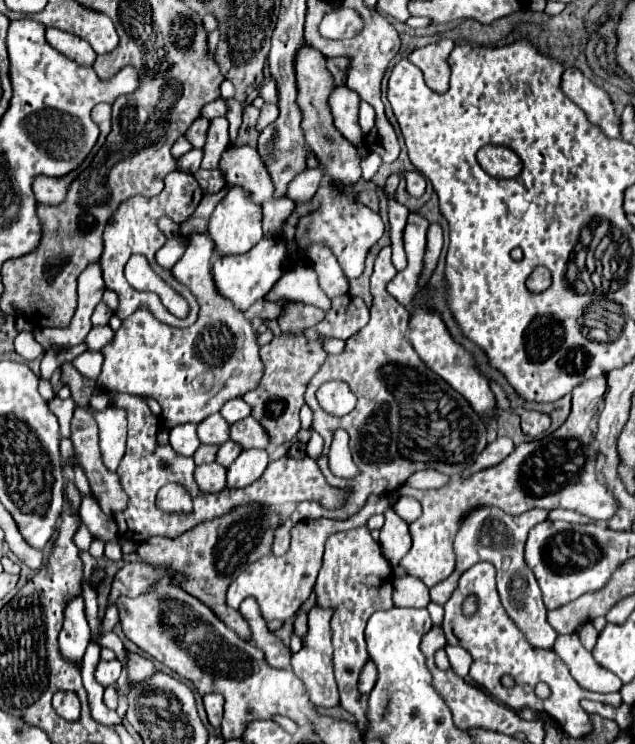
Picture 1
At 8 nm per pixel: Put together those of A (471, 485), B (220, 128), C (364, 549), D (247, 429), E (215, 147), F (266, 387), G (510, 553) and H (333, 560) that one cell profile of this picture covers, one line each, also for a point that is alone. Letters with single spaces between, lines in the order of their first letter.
A
B E
C H
D
F
G

